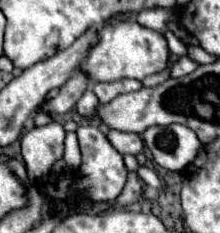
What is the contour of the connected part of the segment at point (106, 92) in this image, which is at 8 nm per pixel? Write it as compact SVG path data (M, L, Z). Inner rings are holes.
M119 80L119 82L99 82L93 86L93 92L101 104L107 104L115 96L125 94L125 92L133 92L139 88L143 88L143 84L139 80Z

